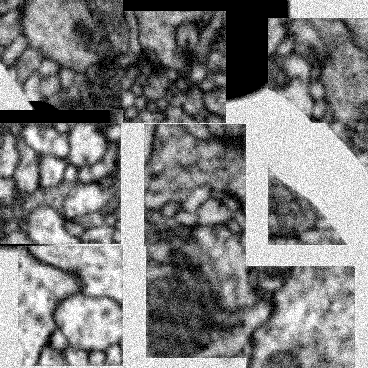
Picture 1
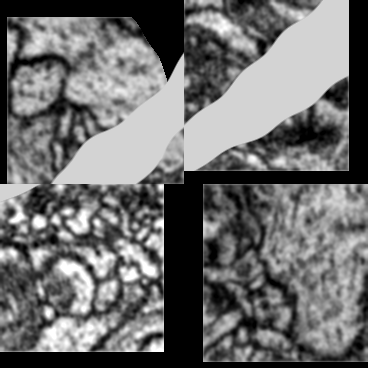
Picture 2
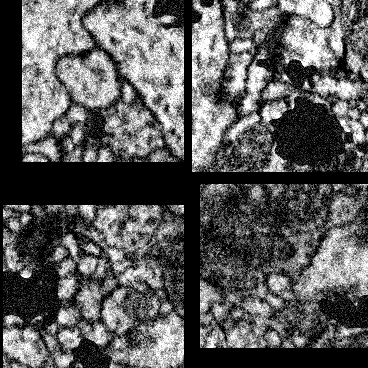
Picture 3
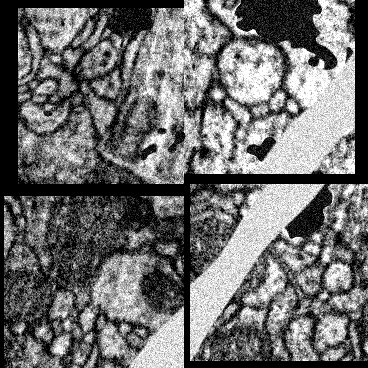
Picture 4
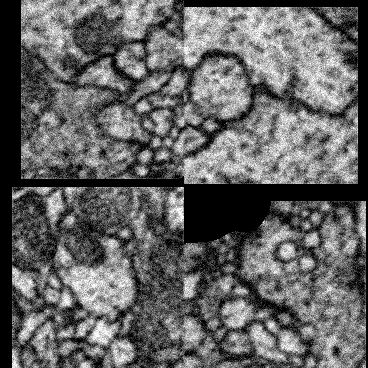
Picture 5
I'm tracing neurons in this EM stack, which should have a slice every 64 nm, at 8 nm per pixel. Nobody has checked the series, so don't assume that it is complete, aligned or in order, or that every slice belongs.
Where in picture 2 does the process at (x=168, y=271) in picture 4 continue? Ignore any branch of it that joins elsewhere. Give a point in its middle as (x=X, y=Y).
(x=63, y=346)

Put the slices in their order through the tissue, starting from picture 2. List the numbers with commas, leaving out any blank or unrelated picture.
2, 3, 1, 5, 4

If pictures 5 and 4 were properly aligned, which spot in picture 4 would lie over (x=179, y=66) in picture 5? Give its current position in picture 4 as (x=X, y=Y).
(x=92, y=51)

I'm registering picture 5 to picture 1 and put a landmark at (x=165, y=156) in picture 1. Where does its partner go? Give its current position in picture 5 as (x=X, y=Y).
(x=359, y=348)

